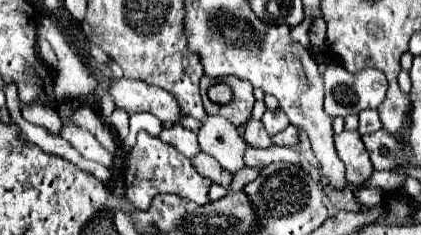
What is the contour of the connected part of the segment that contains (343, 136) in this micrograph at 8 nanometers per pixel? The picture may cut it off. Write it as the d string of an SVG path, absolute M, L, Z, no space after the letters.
M342 131L340 135L334 135L334 145L340 161L346 167L346 177L350 185L362 185L370 173L372 163L368 157L368 151L364 149L360 141L358 131Z

